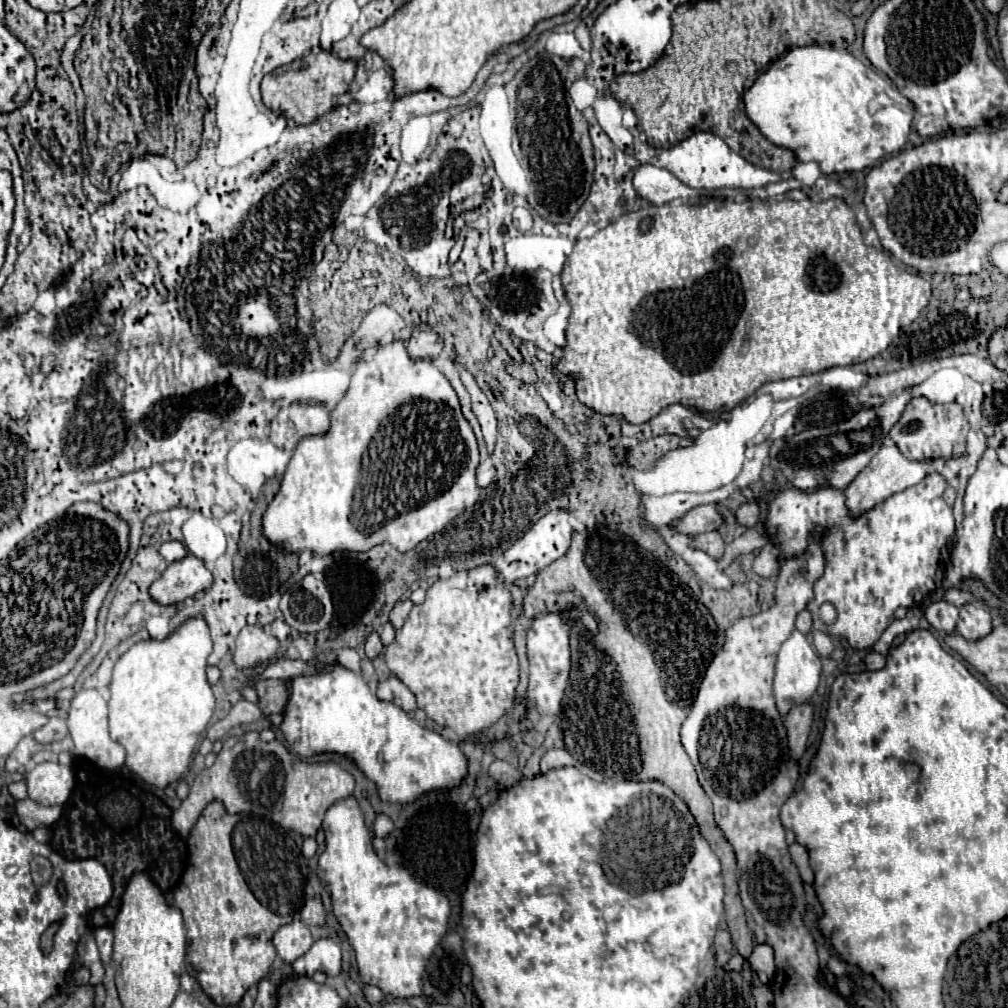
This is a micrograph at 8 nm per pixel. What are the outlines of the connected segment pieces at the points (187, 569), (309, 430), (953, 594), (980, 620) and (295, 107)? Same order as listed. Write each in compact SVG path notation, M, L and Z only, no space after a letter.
M188 554L184 560L172 562L158 580L152 582L150 598L162 606L176 606L182 604L186 598L196 596L202 590L208 590L212 586L212 574L192 554Z
M290 404L272 420L270 440L284 450L294 450L304 436L326 434L330 416L322 404Z
M952 588L952 590L948 590L948 592L944 594L944 600L960 608L962 604L966 604L966 602L970 602L970 600L972 600L972 594L962 592L962 590L958 590L958 588Z
M966 604L960 608L960 620L958 620L958 628L956 628L956 632L960 636L974 642L974 640L980 640L986 634L990 634L990 630L992 630L992 616L990 616L988 608L982 608L976 604Z
M318 50L310 52L302 60L296 60L288 66L282 66L274 72L270 72L262 80L262 102L276 114L284 114L286 118L294 120L296 124L310 124L318 120L318 116L326 114L326 110L332 110L342 94L348 92L350 82L356 74L356 62L352 60L340 60L332 52Z

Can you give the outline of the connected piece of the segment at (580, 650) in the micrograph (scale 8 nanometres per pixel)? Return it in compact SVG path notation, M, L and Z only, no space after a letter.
M604 526L596 528L596 532L582 532L582 534L576 532L566 556L558 558L548 568L538 572L534 586L530 586L526 590L524 602L522 602L524 616L530 620L544 612L564 612L568 606L578 606L578 608L584 606L584 610L588 610L598 622L598 636L592 636L588 632L574 634L572 660L584 660L584 654L598 654L598 650L600 650L602 654L606 654L606 662L610 662L610 666L614 666L614 670L618 670L618 682L622 682L622 690L626 690L626 698L630 698L630 718L634 718L634 730L638 730L638 754L642 754L642 770L638 770L638 778L642 778L642 782L658 780L658 782L670 786L674 790L674 794L678 794L686 802L688 810L694 814L694 818L698 822L700 834L708 840L710 848L714 850L714 854L718 856L718 860L722 864L722 876L724 876L724 886L726 886L726 896L724 896L726 924L728 924L728 932L732 934L732 944L734 944L736 952L744 958L744 964L742 964L744 992L750 994L752 968L748 964L748 956L752 954L754 944L752 944L752 932L746 926L744 906L738 896L734 850L728 844L728 840L724 838L724 834L720 832L720 828L716 826L714 816L712 816L712 802L706 796L706 792L702 790L702 786L698 784L694 766L680 742L680 726L686 720L686 702L674 702L674 698L670 698L670 694L666 694L666 686L662 686L662 674L658 674L658 662L654 662L654 650L658 650L658 646L664 646L664 654L682 654L682 650L686 650L686 642L690 642L690 638L694 638L694 626L702 626L702 614L706 614L708 608L692 594L692 590L688 586L684 586L680 582L680 578L670 568L656 562L656 558L650 552L646 552L640 546L634 546L634 542L628 536L620 536Z

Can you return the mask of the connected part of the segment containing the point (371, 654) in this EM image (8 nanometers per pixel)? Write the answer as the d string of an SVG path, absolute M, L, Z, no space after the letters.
M372 632L366 640L366 656L368 658L376 658L378 652L382 650L382 642L380 642L380 636L376 632Z

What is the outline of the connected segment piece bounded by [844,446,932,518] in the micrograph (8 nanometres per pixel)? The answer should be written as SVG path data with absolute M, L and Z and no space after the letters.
M882 446L880 452L870 460L870 464L846 486L844 496L846 496L848 514L858 518L864 512L868 512L870 508L874 508L876 504L880 504L886 498L890 498L892 494L902 492L902 490L922 482L926 472L928 472L928 468L930 468L930 464L932 462L914 462L914 460L904 458L896 446Z

